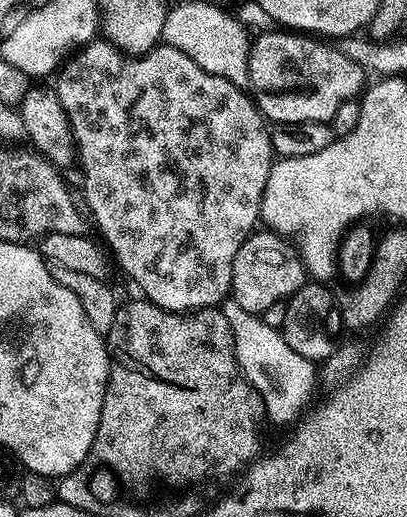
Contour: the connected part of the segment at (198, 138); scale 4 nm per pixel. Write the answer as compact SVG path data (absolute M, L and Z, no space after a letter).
M102 39L89 41L78 52L64 60L55 79L53 82L55 94L59 96L61 107L65 107L67 112L67 122L70 123L75 135L81 165L83 161L83 197L87 200L87 209L91 212L96 227L103 232L108 245L115 252L124 271L135 280L143 292L140 294L157 307L168 309L171 313L186 313L218 306L231 292L233 259L237 259L241 243L245 243L245 239L256 232L260 224L259 208L273 164L271 130L258 104L229 79L207 73L193 59L189 59L184 51L175 50L173 46L164 43L156 45L142 55L124 55L108 41Z

